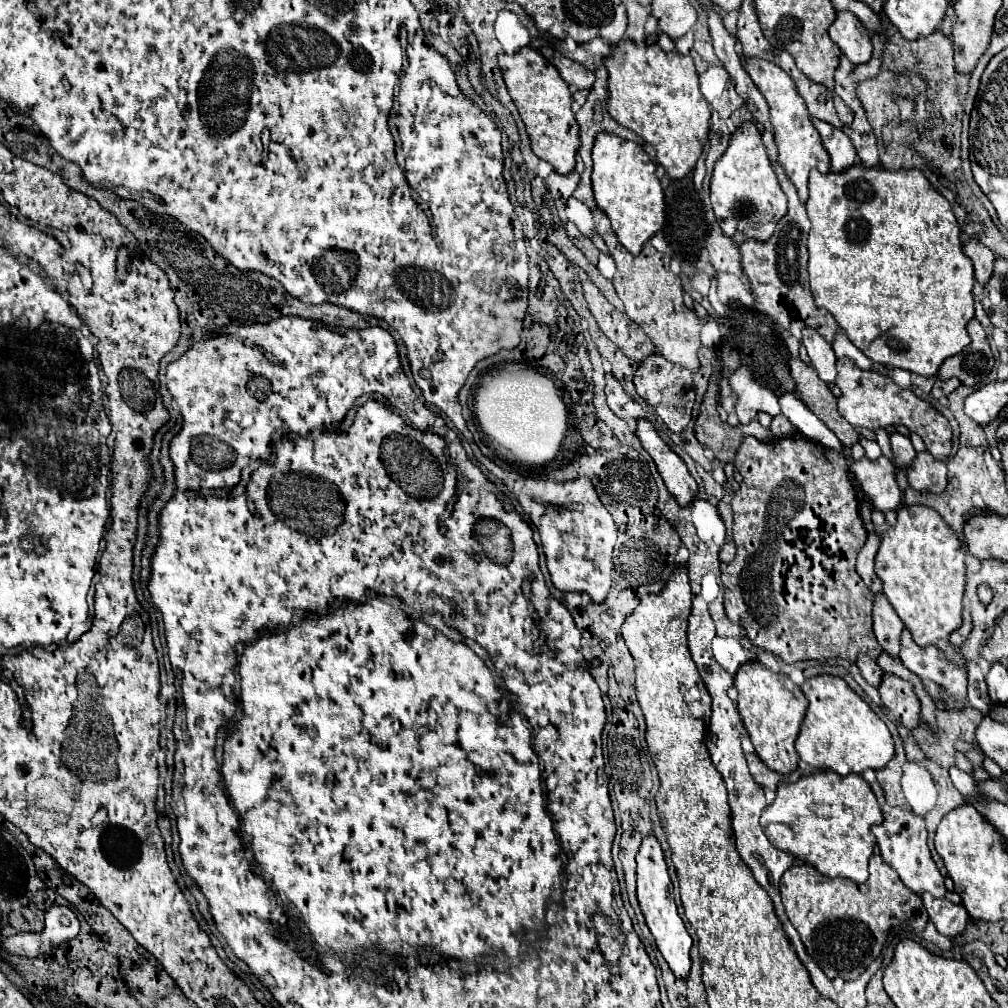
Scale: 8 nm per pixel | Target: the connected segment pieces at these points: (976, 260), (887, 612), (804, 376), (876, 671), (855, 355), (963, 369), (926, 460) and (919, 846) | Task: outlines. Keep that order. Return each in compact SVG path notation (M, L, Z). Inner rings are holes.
M976 239L964 243L964 253L972 259L976 281L984 287L986 281L990 279L990 273L994 273L994 253Z
M878 595L874 599L874 635L880 643L880 647L894 659L898 659L898 651L900 651L900 633L904 629L904 623L900 621L900 617L896 615L896 611L892 609L892 605L888 603L888 599L884 595Z
M788 357L788 367L790 375L796 383L796 391L800 393L802 401L808 405L808 409L824 421L824 425L834 431L834 435L844 443L844 445L854 445L858 441L858 435L854 427L838 415L836 409L836 397L832 395L830 387L826 383L820 383L816 369L798 357Z
M862 655L862 657L858 657L856 665L858 665L858 669L860 669L862 677L864 677L870 685L878 687L880 677L882 677L882 669L876 665L876 661L874 661L874 659L870 659L870 657L866 657L866 655Z
M838 331L838 335L836 335L834 353L836 353L836 357L850 357L858 367L862 367L864 370L872 369L872 359L866 357L856 345L852 345L842 331Z
M972 319L968 323L968 333L972 335L972 343L964 351L946 359L940 365L938 377L942 381L950 379L950 377L958 377L962 381L962 385L972 387L976 383L982 383L988 377L988 373L992 371L994 355L986 341L984 327L980 325L978 319Z
M928 451L917 453L906 477L910 481L910 487L916 491L942 493L948 483L944 461L934 459Z
M892 807L888 813L884 813L884 821L876 827L872 827L872 833L876 835L878 847L880 847L880 855L882 859L896 869L898 877L902 879L902 883L912 889L916 895L922 893L930 893L934 897L944 897L946 895L946 887L944 887L944 877L940 875L936 863L932 861L926 837L926 823L924 817L918 817L916 813L910 813L910 809L902 809L902 807Z

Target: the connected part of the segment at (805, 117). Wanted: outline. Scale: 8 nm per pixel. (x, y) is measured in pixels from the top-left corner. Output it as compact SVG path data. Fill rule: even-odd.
M742 57L742 67L752 77L760 93L770 103L770 121L774 125L774 141L778 147L778 161L784 167L790 181L796 185L798 195L802 201L808 199L808 173L810 169L818 169L822 173L830 171L830 159L826 149L820 143L820 137L810 121L808 109L804 105L804 99L796 93L796 87L792 79L772 61L762 61L756 57Z

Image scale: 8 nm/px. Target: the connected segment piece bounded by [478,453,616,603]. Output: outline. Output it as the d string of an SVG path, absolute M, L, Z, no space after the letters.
M478 453L478 459L486 463L486 469L498 477L510 491L516 493L520 505L530 515L530 521L540 531L546 565L552 575L552 583L560 591L584 591L594 603L602 603L612 583L612 549L616 543L616 525L608 509L598 499L590 479L580 477L576 481L542 481L532 477L520 477L514 471L500 469L494 461Z

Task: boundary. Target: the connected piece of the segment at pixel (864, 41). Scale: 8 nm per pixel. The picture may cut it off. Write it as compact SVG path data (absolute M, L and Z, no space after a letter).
M836 13L828 35L852 63L866 63L870 59L870 35L854 13Z

